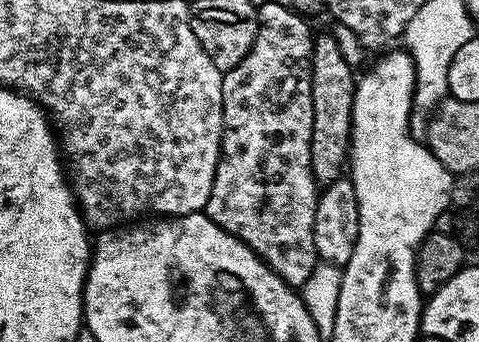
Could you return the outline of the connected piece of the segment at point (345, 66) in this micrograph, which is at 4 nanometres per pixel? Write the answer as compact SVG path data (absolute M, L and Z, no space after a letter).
M333 33L314 35L314 48L310 58L312 81L312 173L319 184L329 185L343 178L350 158L350 126L354 100L355 68L340 53Z

